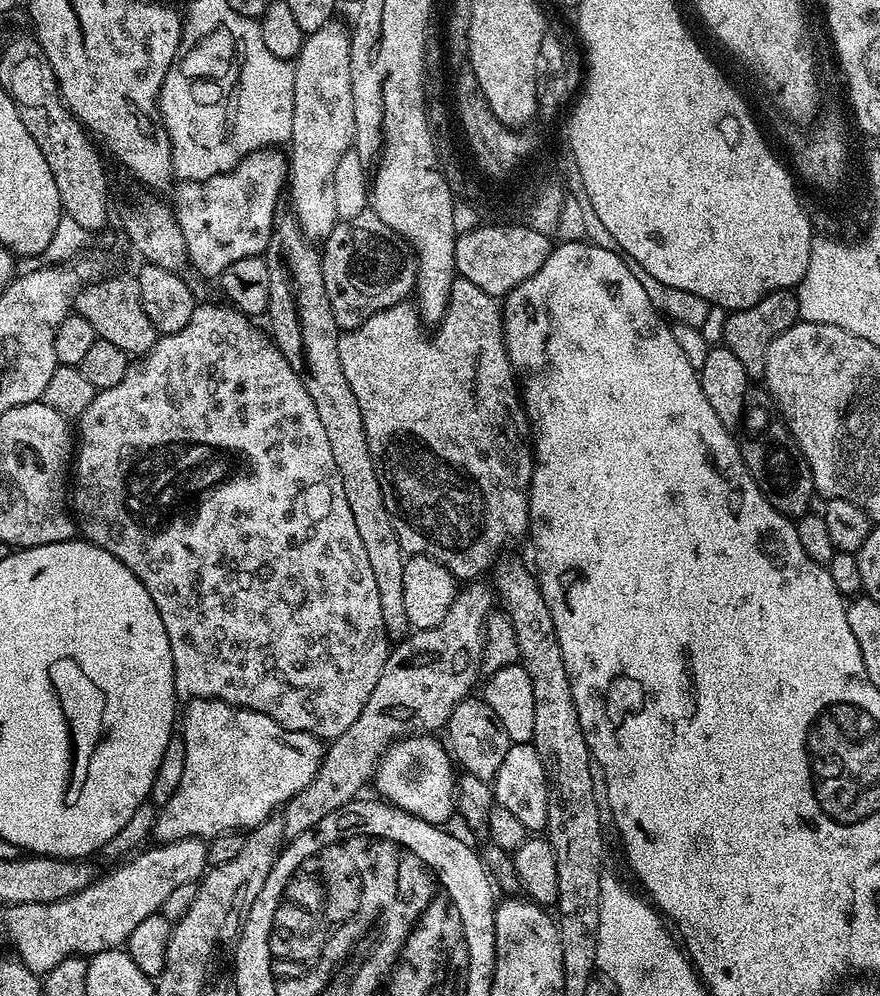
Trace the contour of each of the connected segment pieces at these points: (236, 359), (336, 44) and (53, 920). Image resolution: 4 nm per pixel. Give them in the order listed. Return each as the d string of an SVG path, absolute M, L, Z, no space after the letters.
M197 303L194 314L190 314L190 322L182 326L182 330L173 336L161 335L155 346L145 352L143 356L133 359L126 370L126 378L118 382L118 386L110 386L97 391L94 402L86 406L84 413L78 417L78 443L74 448L74 483L70 488L70 508L79 535L90 544L106 549L118 562L122 562L146 586L150 598L154 598L154 606L158 606L158 614L162 618L162 626L166 626L166 638L170 638L170 654L174 658L174 686L177 697L181 701L190 700L221 700L227 704L234 704L238 708L249 708L255 712L266 714L274 718L286 730L305 732L324 742L337 740L351 724L358 714L362 714L362 706L366 706L366 698L378 686L378 678L388 660L390 651L390 637L382 622L382 602L378 602L378 582L374 582L374 574L370 570L370 558L366 558L366 546L362 546L362 537L358 534L358 526L354 526L354 514L345 510L344 487L338 474L338 466L334 462L334 454L330 450L330 442L326 439L326 430L318 419L318 410L314 410L314 402L306 390L301 373L295 372L287 364L286 358L279 352L273 341L263 332L255 328L253 321L244 313L236 311L231 306L220 304Z
M329 22L326 26L322 26L318 30L307 33L304 38L304 45L300 47L300 53L296 55L294 61L294 110L292 111L292 138L290 147L292 153L287 153L286 159L288 161L288 179L287 183L290 185L290 192L292 188L292 208L291 211L296 217L300 233L304 235L305 240L309 242L323 242L328 239L328 235L334 230L334 226L338 222L338 217L335 212L334 202L334 170L337 169L338 160L342 158L342 154L346 154L353 147L353 128L354 124L354 101L351 94L350 82L350 50L349 44L349 29L342 25L336 24L337 22Z
M189 838L175 840L169 844L156 842L153 845L153 848L145 847L137 851L131 858L117 863L120 865L113 872L106 876L101 875L93 881L89 888L70 898L49 904L11 905L7 909L8 940L16 947L15 955L19 960L31 972L45 974L68 956L88 958L97 952L105 952L111 948L127 945L130 934L134 934L134 929L146 918L157 915L163 909L166 898L170 898L171 892L177 886L199 881L209 867L208 845L203 839Z

